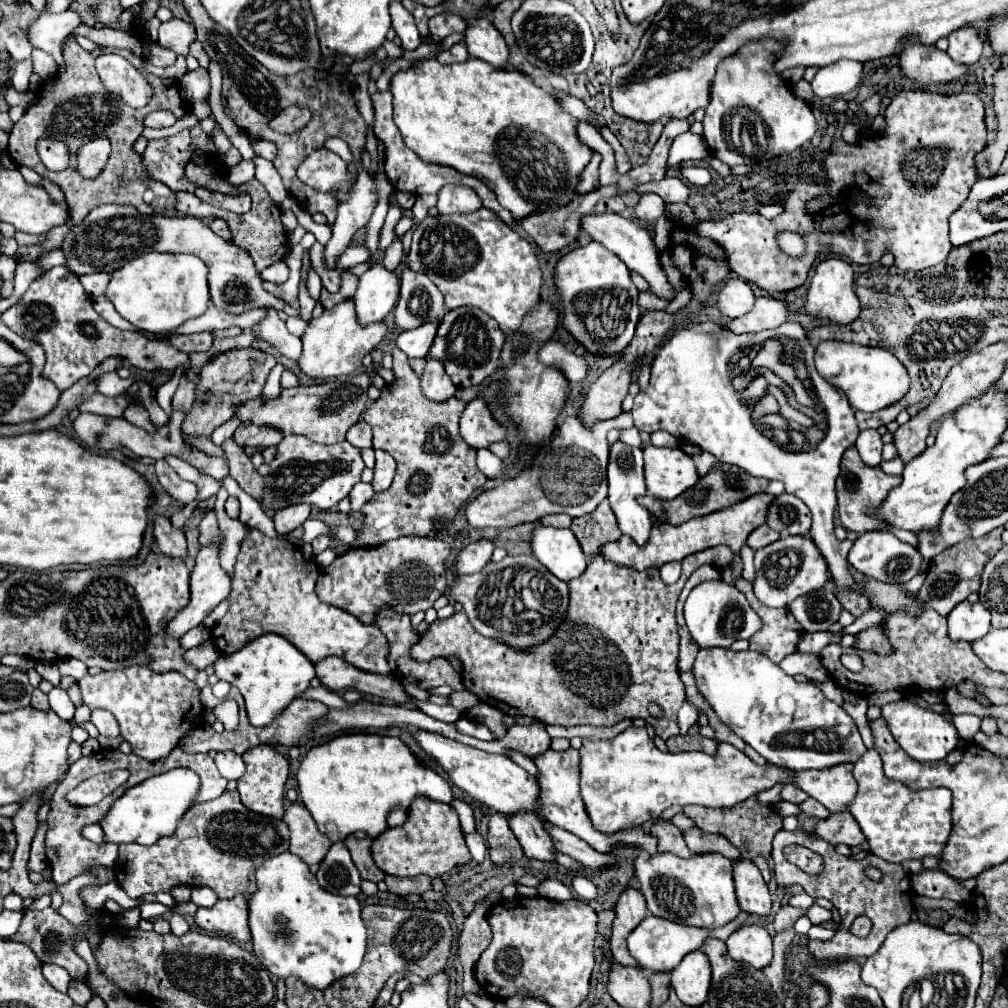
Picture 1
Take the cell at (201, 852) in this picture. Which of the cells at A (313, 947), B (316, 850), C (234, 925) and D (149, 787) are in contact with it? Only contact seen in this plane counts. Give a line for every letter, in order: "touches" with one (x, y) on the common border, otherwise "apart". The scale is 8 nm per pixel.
A: touches (261, 865)
B: touches (289, 832)
C: touches (233, 897)
D: touches (160, 837)

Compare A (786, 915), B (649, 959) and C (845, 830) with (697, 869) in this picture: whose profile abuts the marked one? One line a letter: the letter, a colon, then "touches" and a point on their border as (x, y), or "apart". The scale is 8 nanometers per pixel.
A: apart
B: touches (693, 925)
C: apart

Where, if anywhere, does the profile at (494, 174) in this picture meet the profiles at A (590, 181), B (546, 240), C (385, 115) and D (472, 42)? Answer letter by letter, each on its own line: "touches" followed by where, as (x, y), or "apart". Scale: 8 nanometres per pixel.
A: touches (582, 171)
B: touches (548, 210)
C: touches (446, 165)
D: touches (490, 63)

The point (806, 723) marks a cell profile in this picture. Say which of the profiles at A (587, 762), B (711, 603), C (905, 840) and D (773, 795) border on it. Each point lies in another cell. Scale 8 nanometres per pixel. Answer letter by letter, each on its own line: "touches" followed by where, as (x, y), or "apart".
A: touches (808, 769)
B: touches (714, 647)
C: touches (860, 757)
D: apart

